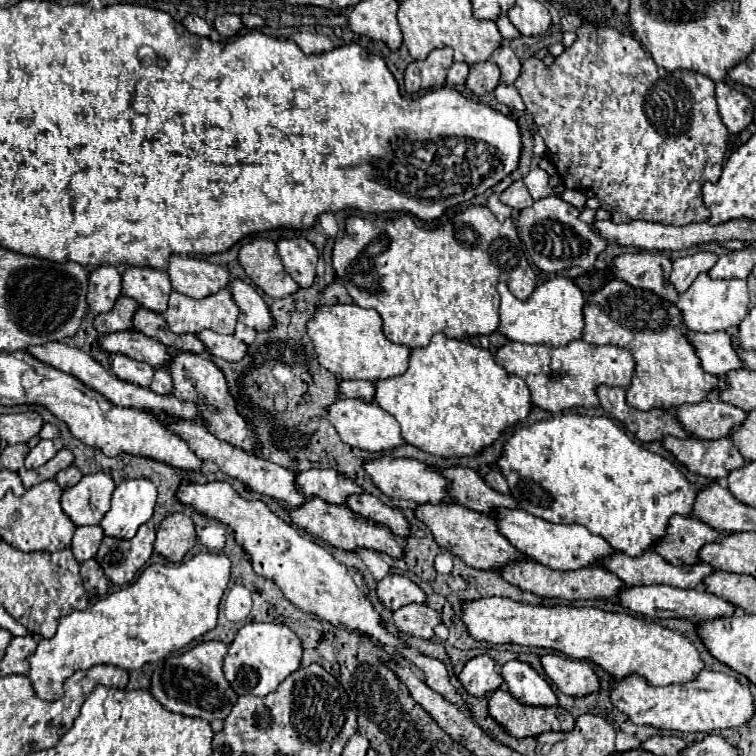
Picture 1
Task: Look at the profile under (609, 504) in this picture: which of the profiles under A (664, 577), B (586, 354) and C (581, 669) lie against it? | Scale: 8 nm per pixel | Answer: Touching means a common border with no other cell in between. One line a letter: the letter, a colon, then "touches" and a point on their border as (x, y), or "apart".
A: touches (634, 556)
B: touches (563, 411)
C: apart

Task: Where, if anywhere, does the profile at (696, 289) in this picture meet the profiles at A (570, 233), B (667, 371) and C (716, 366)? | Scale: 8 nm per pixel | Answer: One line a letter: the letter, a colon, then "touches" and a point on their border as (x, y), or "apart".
A: apart
B: touches (682, 315)
C: touches (706, 332)

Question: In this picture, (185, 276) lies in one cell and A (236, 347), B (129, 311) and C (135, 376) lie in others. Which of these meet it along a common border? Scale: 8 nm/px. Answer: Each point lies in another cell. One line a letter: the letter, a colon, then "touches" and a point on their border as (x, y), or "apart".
A: apart
B: apart
C: apart

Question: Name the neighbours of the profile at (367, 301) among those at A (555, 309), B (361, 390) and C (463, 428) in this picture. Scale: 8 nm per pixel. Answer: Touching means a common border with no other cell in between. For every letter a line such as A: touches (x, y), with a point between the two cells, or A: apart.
A: touches (511, 294)
B: apart
C: touches (444, 335)

